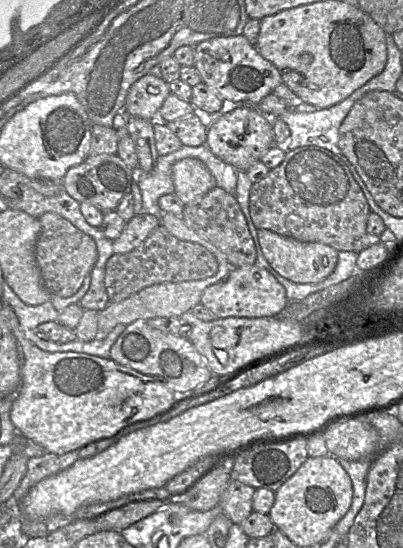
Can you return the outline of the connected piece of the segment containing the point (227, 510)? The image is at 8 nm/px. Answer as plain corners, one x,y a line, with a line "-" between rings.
231,480
220,500
223,513
234,523
240,524
254,511
252,498
255,489
237,480

